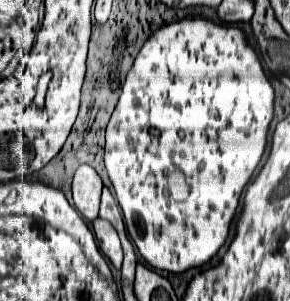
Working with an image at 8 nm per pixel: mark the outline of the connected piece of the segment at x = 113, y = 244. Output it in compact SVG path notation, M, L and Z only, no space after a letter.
M96 218L92 222L92 226L94 226L94 234L96 234L96 240L98 240L102 254L112 262L114 268L120 270L122 266L122 246L114 226L110 226L110 222L106 222L102 218Z

